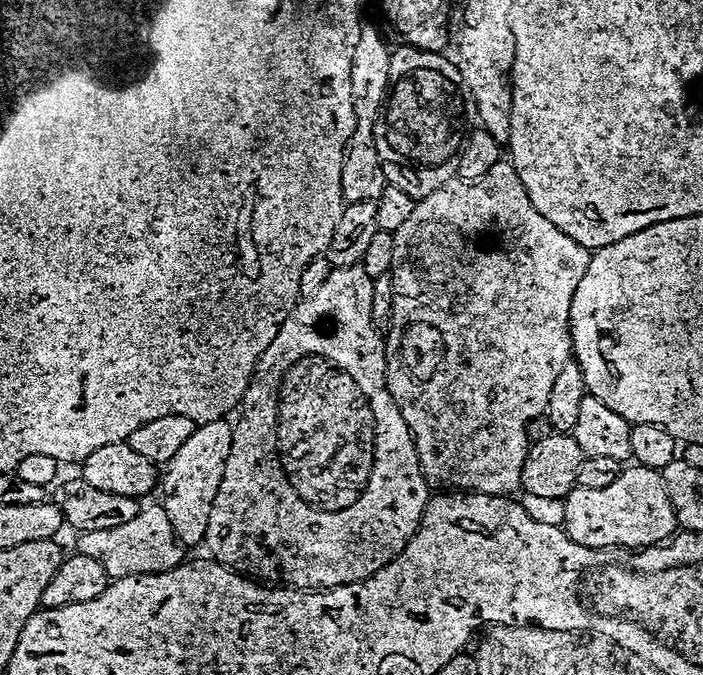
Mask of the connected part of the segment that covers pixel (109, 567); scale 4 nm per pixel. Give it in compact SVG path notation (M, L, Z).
M156 502L153 508L141 507L130 522L122 522L122 526L110 526L110 530L90 530L79 533L75 537L76 552L86 554L86 558L94 558L102 562L109 578L117 576L133 576L147 572L165 572L178 564L185 563L185 545L174 534L170 526L170 518L166 518L163 503Z

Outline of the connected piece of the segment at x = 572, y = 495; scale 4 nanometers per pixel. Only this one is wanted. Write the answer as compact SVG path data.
M628 467L610 486L598 490L575 487L564 497L566 518L562 527L571 540L591 548L643 550L663 545L677 531L674 506L666 494L663 475L655 468Z

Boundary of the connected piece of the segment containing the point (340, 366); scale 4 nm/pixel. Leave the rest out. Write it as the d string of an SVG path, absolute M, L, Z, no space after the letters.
M336 266L317 286L316 293L309 300L301 299L283 317L282 323L275 329L276 337L265 343L264 351L260 353L260 359L256 361L248 381L244 398L238 405L240 417L232 428L232 445L230 454L224 459L220 485L216 488L216 496L207 505L208 525L203 543L208 544L207 555L217 564L225 564L232 571L260 582L275 582L280 586L305 590L334 588L338 584L353 584L365 580L382 570L382 566L389 564L420 529L420 519L424 517L424 508L430 499L430 485L420 469L412 431L406 426L388 389L388 378L384 370L385 341L381 333L380 336L376 333L378 324L372 319L372 281L373 277L368 275L363 266Z

